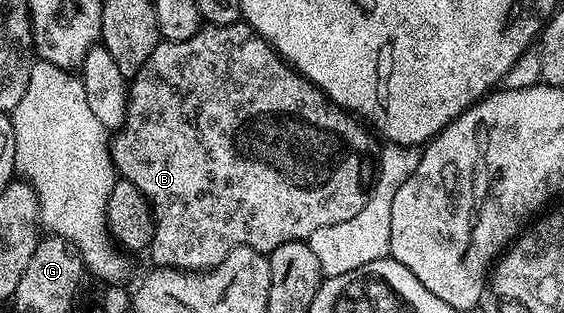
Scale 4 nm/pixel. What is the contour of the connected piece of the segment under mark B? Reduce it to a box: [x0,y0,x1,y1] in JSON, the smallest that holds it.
[111,20,374,271]

